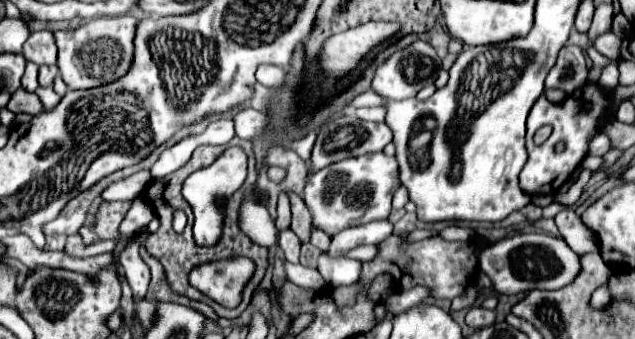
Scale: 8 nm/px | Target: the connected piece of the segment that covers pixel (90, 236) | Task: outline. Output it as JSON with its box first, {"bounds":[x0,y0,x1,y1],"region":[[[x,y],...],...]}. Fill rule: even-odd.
{"bounds":[80,202,132,246],"region":[[[102,202],[100,210],[96,212],[96,224],[92,228],[88,228],[88,226],[80,228],[84,246],[90,246],[100,240],[118,242],[120,240],[118,226],[120,226],[122,218],[126,216],[126,212],[130,210],[130,204],[132,202]]]}

